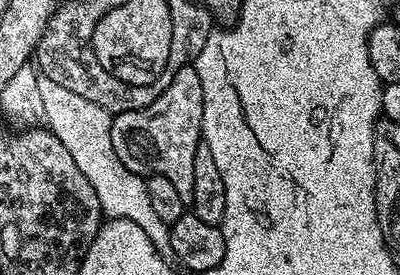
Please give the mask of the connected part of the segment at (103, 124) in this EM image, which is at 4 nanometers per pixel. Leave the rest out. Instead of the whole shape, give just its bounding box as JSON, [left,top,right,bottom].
[37,74,171,248]

